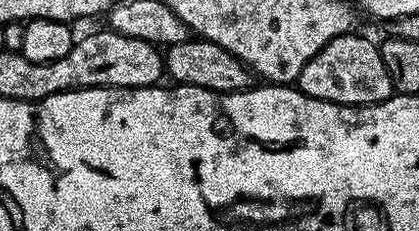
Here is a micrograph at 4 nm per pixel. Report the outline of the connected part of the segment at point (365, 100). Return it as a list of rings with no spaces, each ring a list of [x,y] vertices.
[[[343,34],[330,40],[330,44],[302,68],[298,88],[307,98],[336,102],[339,106],[372,106],[393,97],[390,72],[386,72],[379,45],[368,38],[359,38],[358,34]]]

